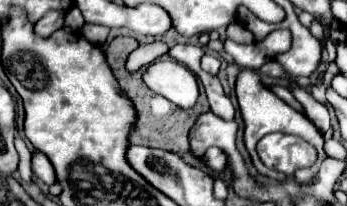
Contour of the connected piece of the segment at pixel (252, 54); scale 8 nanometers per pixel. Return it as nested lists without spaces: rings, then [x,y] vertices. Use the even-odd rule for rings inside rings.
[[[275,30],[261,42],[251,44],[237,44],[233,40],[225,42],[225,52],[231,54],[233,62],[241,68],[259,70],[265,62],[275,60],[279,54],[291,48],[291,32],[289,30]]]

